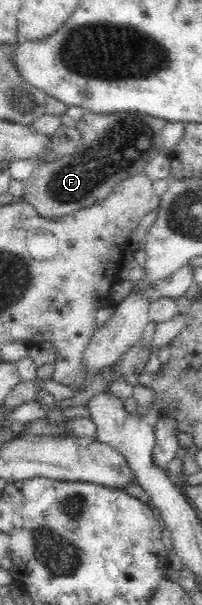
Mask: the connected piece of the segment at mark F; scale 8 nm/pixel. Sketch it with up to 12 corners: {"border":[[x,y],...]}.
{"border":[[86,111],[78,150],[35,161],[24,201],[60,219],[157,154],[168,120]]}

